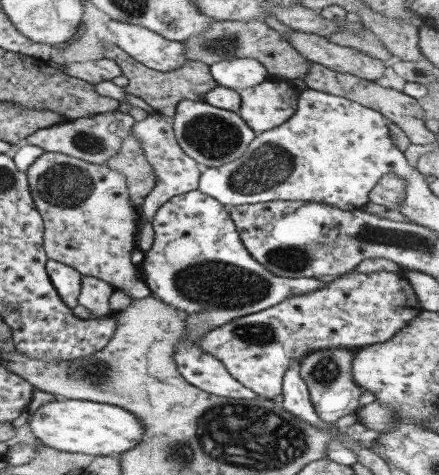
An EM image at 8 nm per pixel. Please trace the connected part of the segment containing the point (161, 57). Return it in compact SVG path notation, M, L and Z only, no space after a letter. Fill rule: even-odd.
M110 19L105 24L116 37L115 45L148 69L159 72L174 71L187 61L182 43L163 39L161 35L145 27L131 23Z

